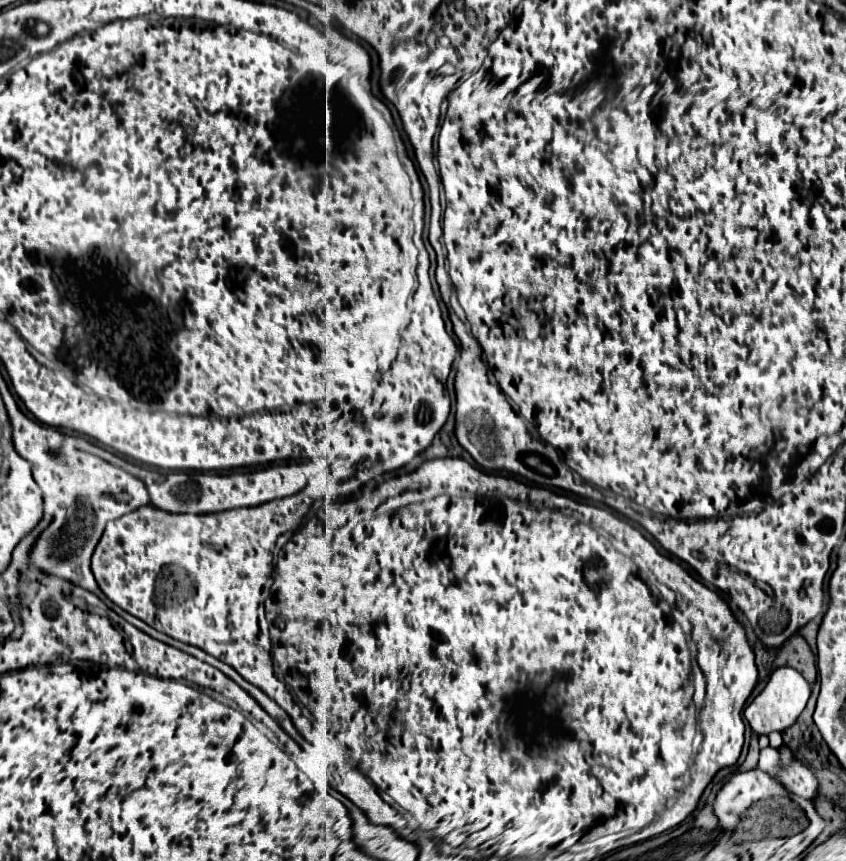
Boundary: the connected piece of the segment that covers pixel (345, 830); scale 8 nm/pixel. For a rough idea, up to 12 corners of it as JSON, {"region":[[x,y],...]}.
{"region":[[351,819],[337,821],[333,833],[343,843],[343,839],[351,839]]}

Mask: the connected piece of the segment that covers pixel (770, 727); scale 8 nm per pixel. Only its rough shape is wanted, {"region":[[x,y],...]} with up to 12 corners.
{"region":[[779,667],[747,705],[757,735],[797,721],[811,687],[797,669]]}

